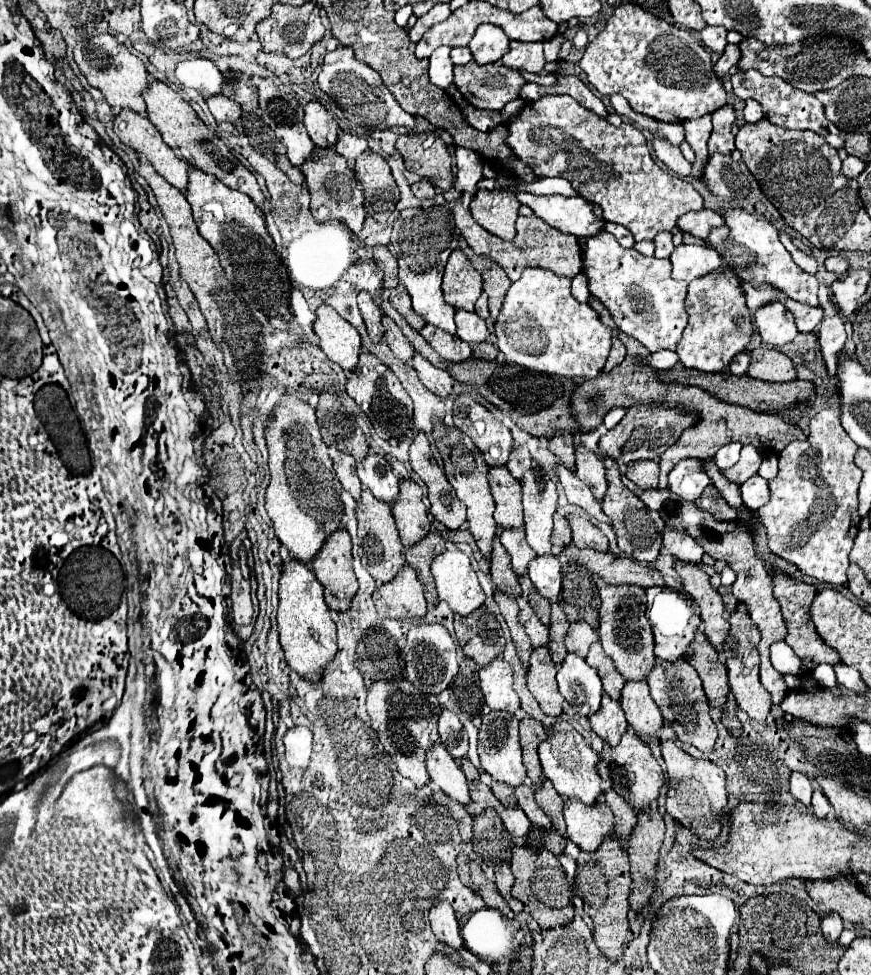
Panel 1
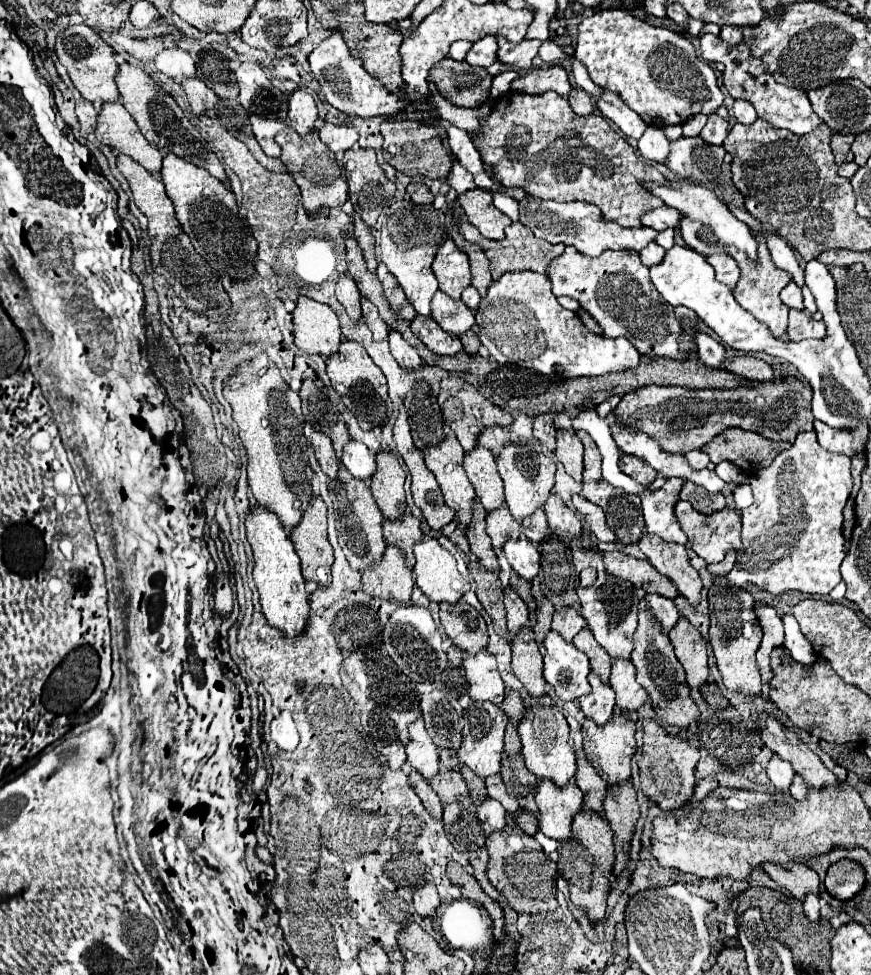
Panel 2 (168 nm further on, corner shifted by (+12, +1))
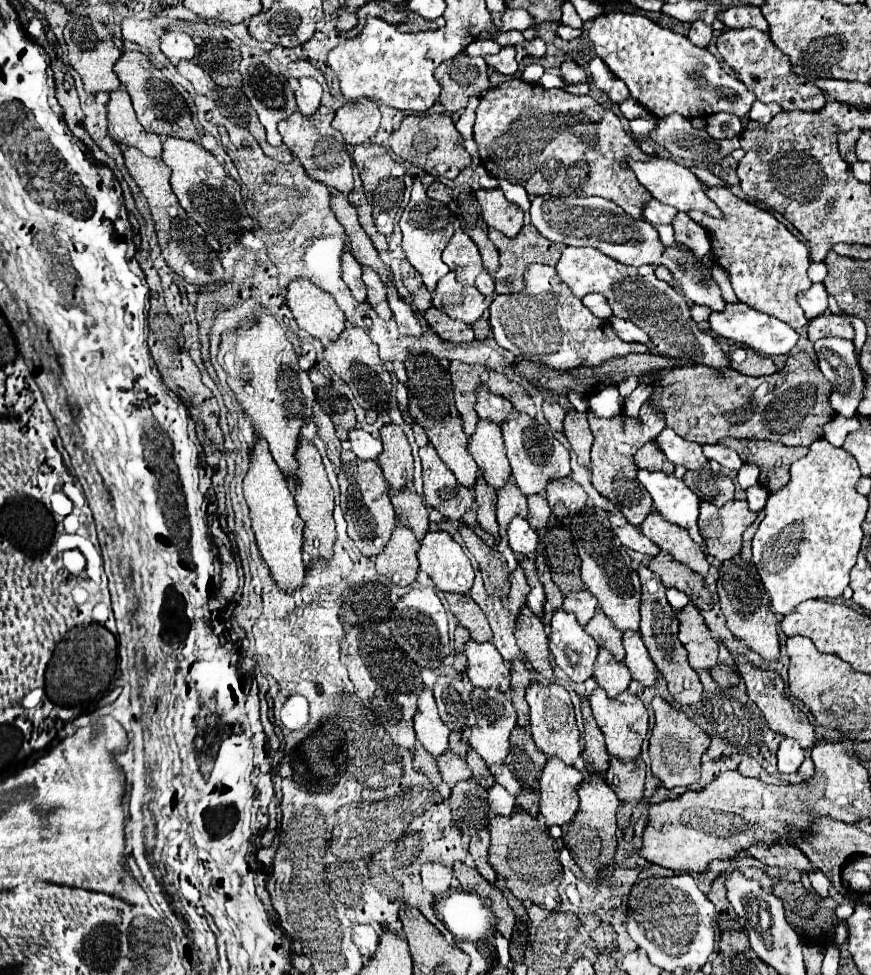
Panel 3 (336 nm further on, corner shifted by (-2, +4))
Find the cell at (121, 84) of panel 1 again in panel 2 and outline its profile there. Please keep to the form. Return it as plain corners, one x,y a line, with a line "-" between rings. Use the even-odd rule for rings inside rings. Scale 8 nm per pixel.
69,25
65,31
57,35
55,53
61,61
61,65
67,69
75,89
87,99
87,101
117,101
119,93
113,85
113,75
117,75
117,61
113,49
87,25

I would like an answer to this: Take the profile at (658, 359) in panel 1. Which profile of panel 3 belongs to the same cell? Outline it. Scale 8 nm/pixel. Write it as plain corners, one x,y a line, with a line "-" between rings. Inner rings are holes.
545,264
527,266
523,290
495,296
489,312
493,336
503,350
513,352
517,360
529,360
559,372
579,366
595,368
627,354
649,352
647,344
643,342
621,340
613,332
609,320
593,316
593,312
583,306
583,302
575,298
567,286
563,286
555,274
555,268

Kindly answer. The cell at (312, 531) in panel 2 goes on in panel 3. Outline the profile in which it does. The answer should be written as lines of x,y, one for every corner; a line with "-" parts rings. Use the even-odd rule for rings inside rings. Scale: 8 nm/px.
301,440
301,446
297,448
297,460
299,460
301,486
299,486
299,490
295,490
295,500
297,500
299,516
305,522
305,530
303,530
305,544
303,544
303,550
309,554
311,560
331,560
333,544
337,540
335,522
333,522
333,508
335,508
333,488
331,488
331,484
327,480
321,454
313,444
309,444
307,440

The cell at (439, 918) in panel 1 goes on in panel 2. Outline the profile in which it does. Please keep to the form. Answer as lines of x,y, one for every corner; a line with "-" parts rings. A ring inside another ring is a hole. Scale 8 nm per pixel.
425,883
423,887
419,887
413,893
413,905
415,905
415,909
417,909
419,915
433,917
433,913
437,911
437,905
441,905
437,887
433,883

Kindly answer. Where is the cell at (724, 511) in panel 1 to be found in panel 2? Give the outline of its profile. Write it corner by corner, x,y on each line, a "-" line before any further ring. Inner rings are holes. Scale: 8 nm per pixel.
685,481
685,485
681,487
681,499
689,501
693,509
701,511
703,515
711,515
725,507
725,497
721,493
709,493
705,491
705,487
699,487
689,481

